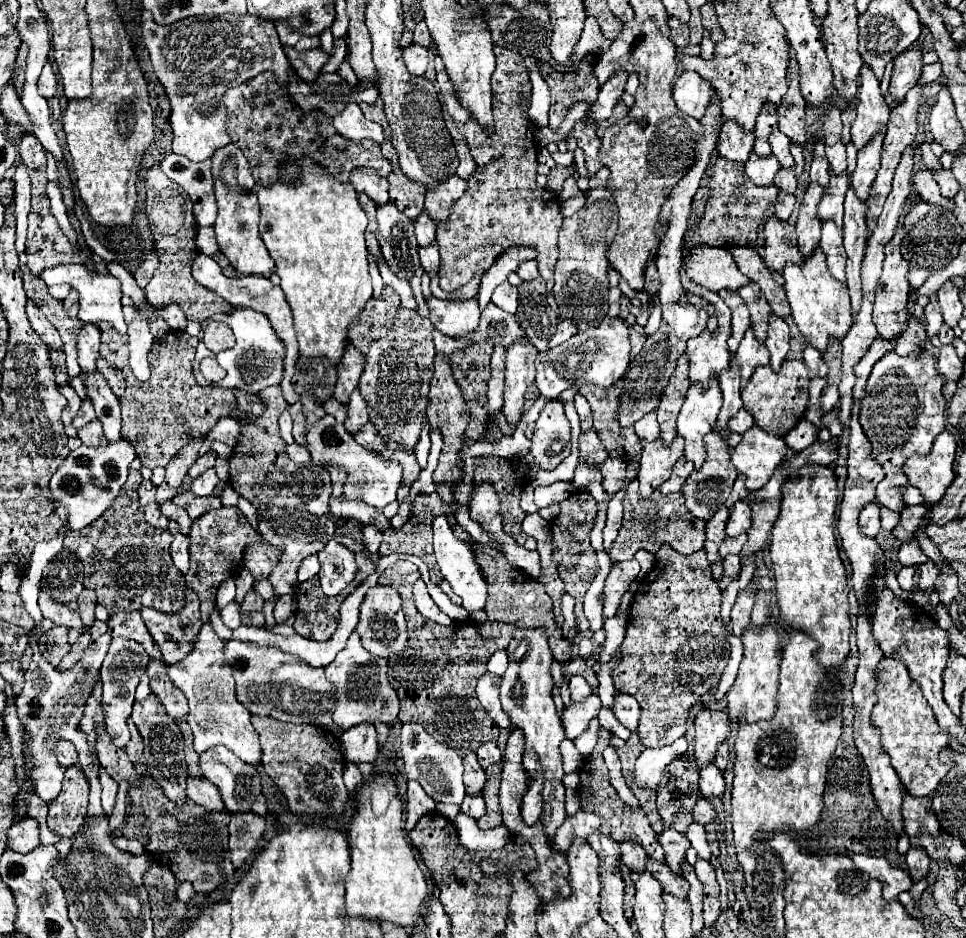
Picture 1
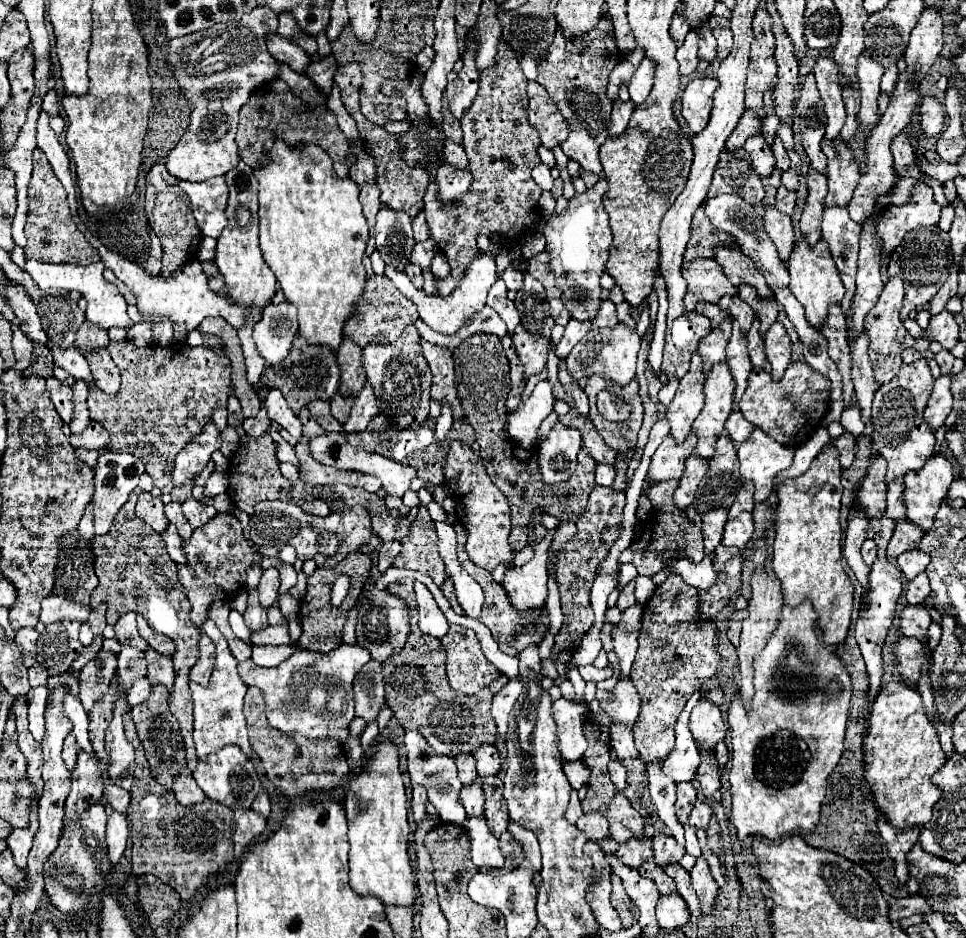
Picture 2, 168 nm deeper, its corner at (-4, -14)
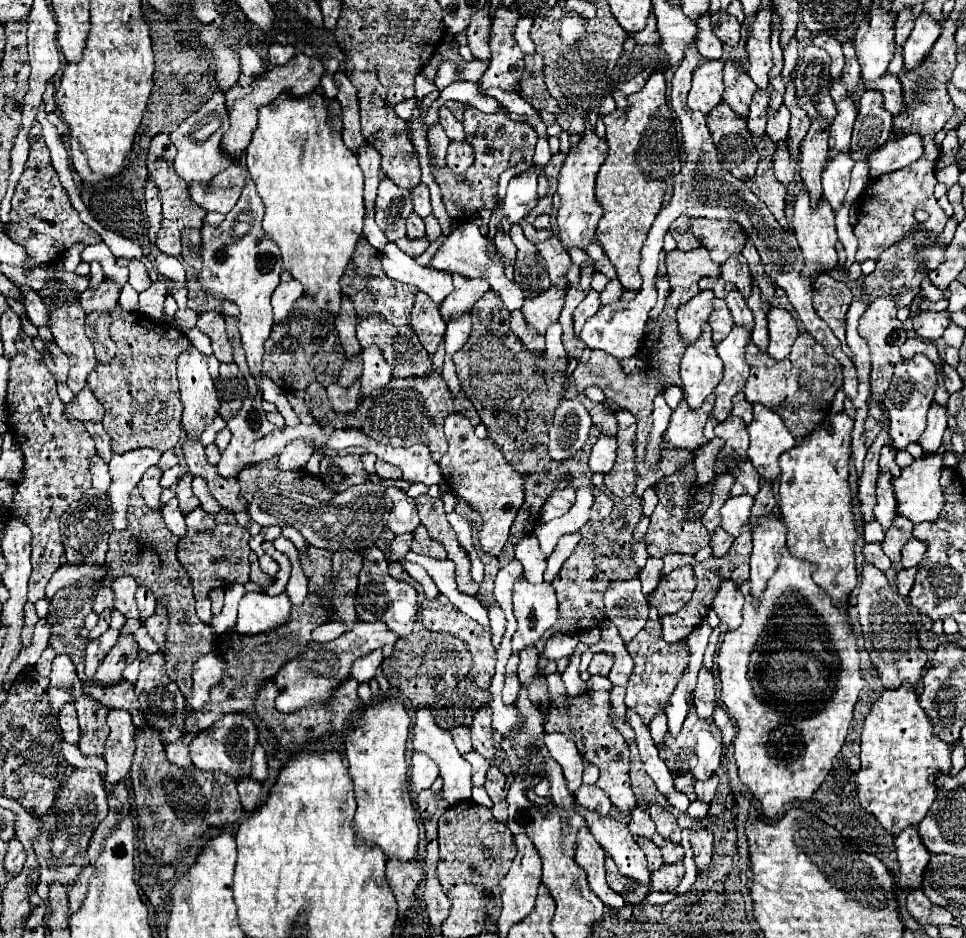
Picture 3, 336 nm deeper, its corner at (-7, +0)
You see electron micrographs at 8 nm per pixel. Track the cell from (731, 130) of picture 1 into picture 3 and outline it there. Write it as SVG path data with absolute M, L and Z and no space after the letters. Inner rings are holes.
M734 59L724 61L724 95L722 99L736 111L740 117L748 117L748 105L752 101L752 93L758 89L756 83L748 77L744 65Z

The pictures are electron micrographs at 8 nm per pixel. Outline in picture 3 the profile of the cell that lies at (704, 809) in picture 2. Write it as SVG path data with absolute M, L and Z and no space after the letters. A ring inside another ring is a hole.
M712 775L708 781L696 781L696 795L698 795L698 799L704 801L704 803L710 803L714 799L716 785L718 785L718 777L716 775Z

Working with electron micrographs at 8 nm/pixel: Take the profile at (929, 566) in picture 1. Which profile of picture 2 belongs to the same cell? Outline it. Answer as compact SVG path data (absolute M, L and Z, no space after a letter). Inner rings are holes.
M921 573L921 575L917 575L913 581L909 581L905 599L907 599L907 603L917 605L917 603L923 603L923 601L929 597L929 591L931 591L929 579L927 579L925 573Z

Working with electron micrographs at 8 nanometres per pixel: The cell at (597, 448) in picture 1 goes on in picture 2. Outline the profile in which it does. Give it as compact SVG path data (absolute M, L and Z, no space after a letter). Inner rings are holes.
M575 417L571 421L573 427L577 427L581 431L583 437L583 447L591 453L591 457L595 459L595 463L615 463L615 451L611 447L605 445L605 441L599 437L599 433L595 431L593 423L587 417Z

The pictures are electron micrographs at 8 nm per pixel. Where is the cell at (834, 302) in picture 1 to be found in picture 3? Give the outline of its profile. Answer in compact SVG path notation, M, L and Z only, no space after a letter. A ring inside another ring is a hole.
M802 189L802 191L794 197L792 229L794 229L794 235L796 235L798 243L800 243L802 255L804 255L804 259L806 259L804 277L814 279L818 273L832 271L832 269L838 265L838 257L836 257L836 249L834 249L834 243L838 241L836 221L834 221L834 211L832 211L832 207L828 205L828 201L824 201L824 195L820 197L820 201L818 201L816 207L810 205L808 191L806 191L806 189Z

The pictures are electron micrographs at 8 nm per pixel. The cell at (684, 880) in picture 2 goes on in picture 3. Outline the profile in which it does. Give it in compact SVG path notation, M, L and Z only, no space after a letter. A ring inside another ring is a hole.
M658 833L652 837L652 841L660 847L662 857L664 857L666 863L676 863L676 861L682 861L684 859L684 849L682 849L680 843L672 843L670 839L664 839Z

